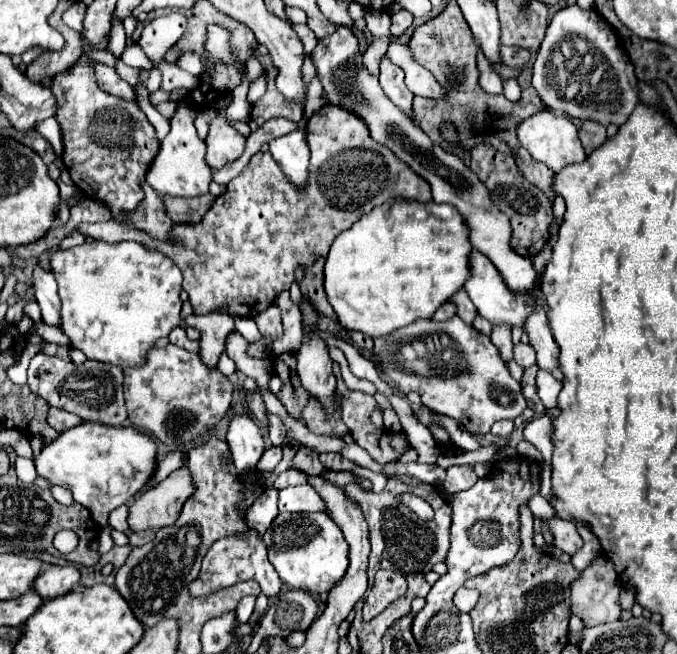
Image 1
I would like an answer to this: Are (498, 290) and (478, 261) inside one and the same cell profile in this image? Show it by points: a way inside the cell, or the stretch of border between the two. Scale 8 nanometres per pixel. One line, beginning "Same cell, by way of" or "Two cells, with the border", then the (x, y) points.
Same cell, by way of (487, 276)

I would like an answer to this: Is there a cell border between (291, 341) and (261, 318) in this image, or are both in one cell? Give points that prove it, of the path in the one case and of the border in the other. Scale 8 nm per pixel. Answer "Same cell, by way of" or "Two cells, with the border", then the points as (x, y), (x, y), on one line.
Two cells, with the border (273, 342), (279, 338), (282, 338), (283, 336), (281, 311), (280, 307), (278, 307), (278, 305), (276, 305), (275, 303)

